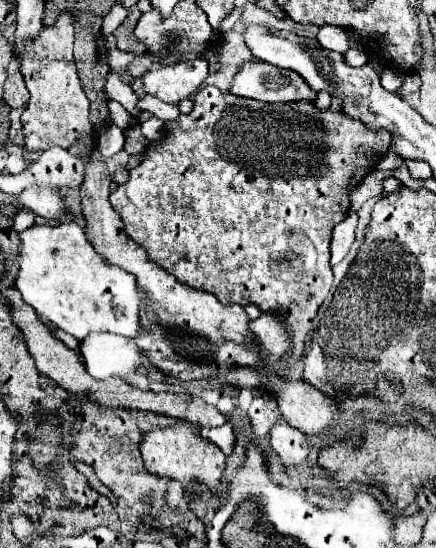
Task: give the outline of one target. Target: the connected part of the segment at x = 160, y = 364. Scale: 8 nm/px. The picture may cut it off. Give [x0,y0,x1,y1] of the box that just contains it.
[80,157,260,381]

